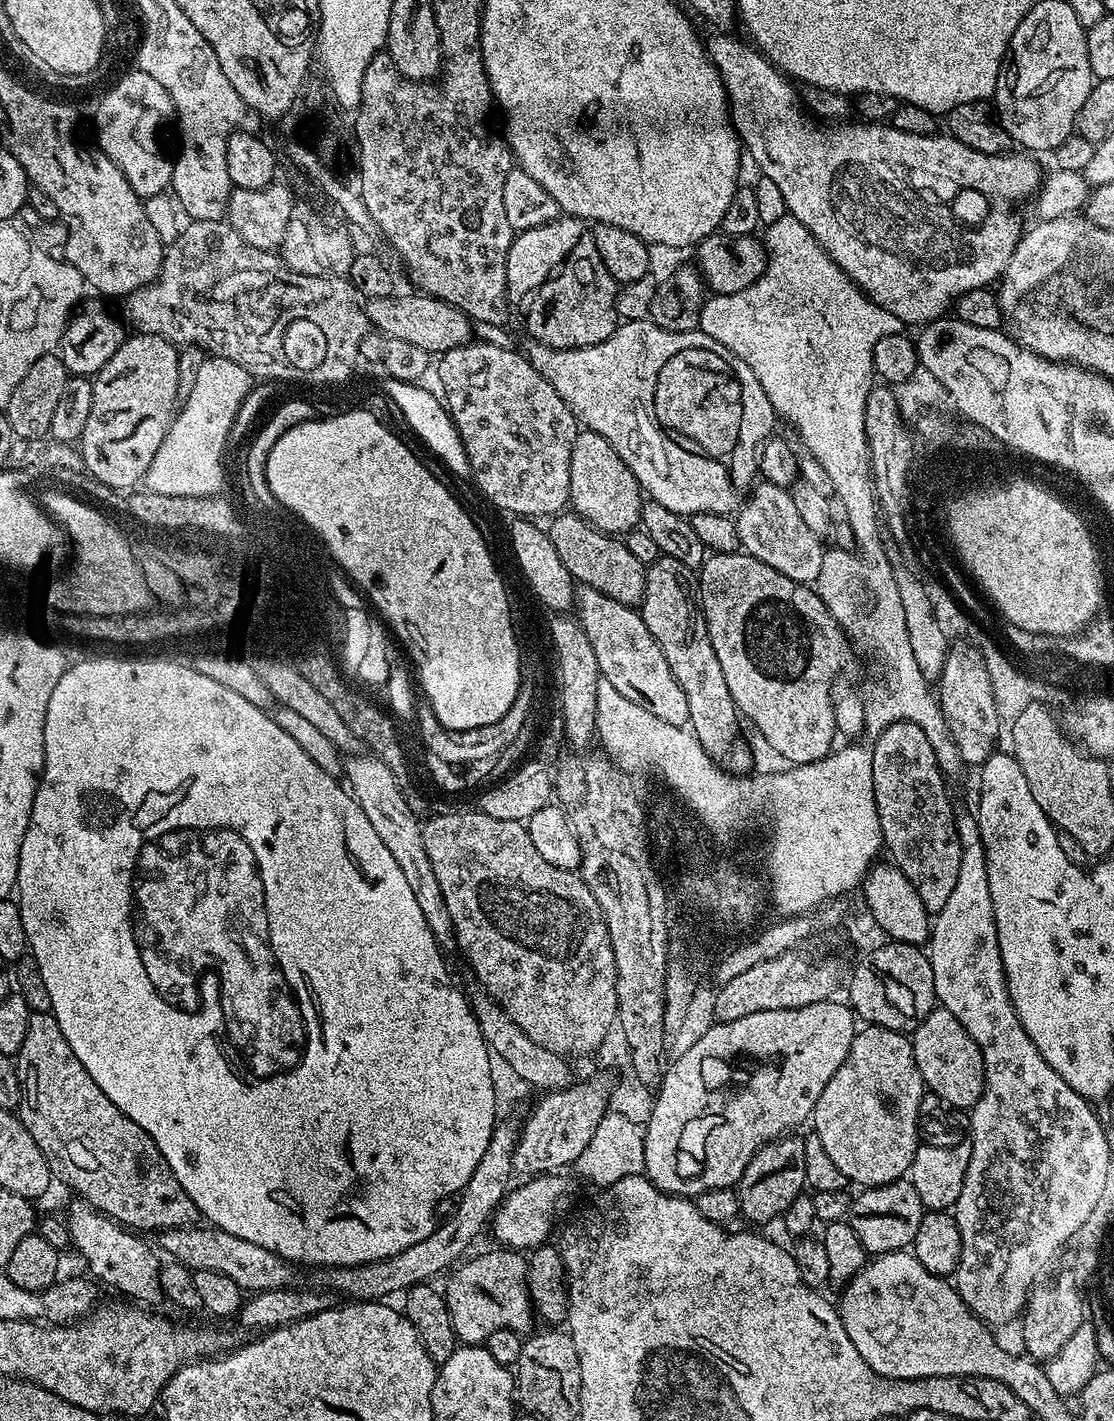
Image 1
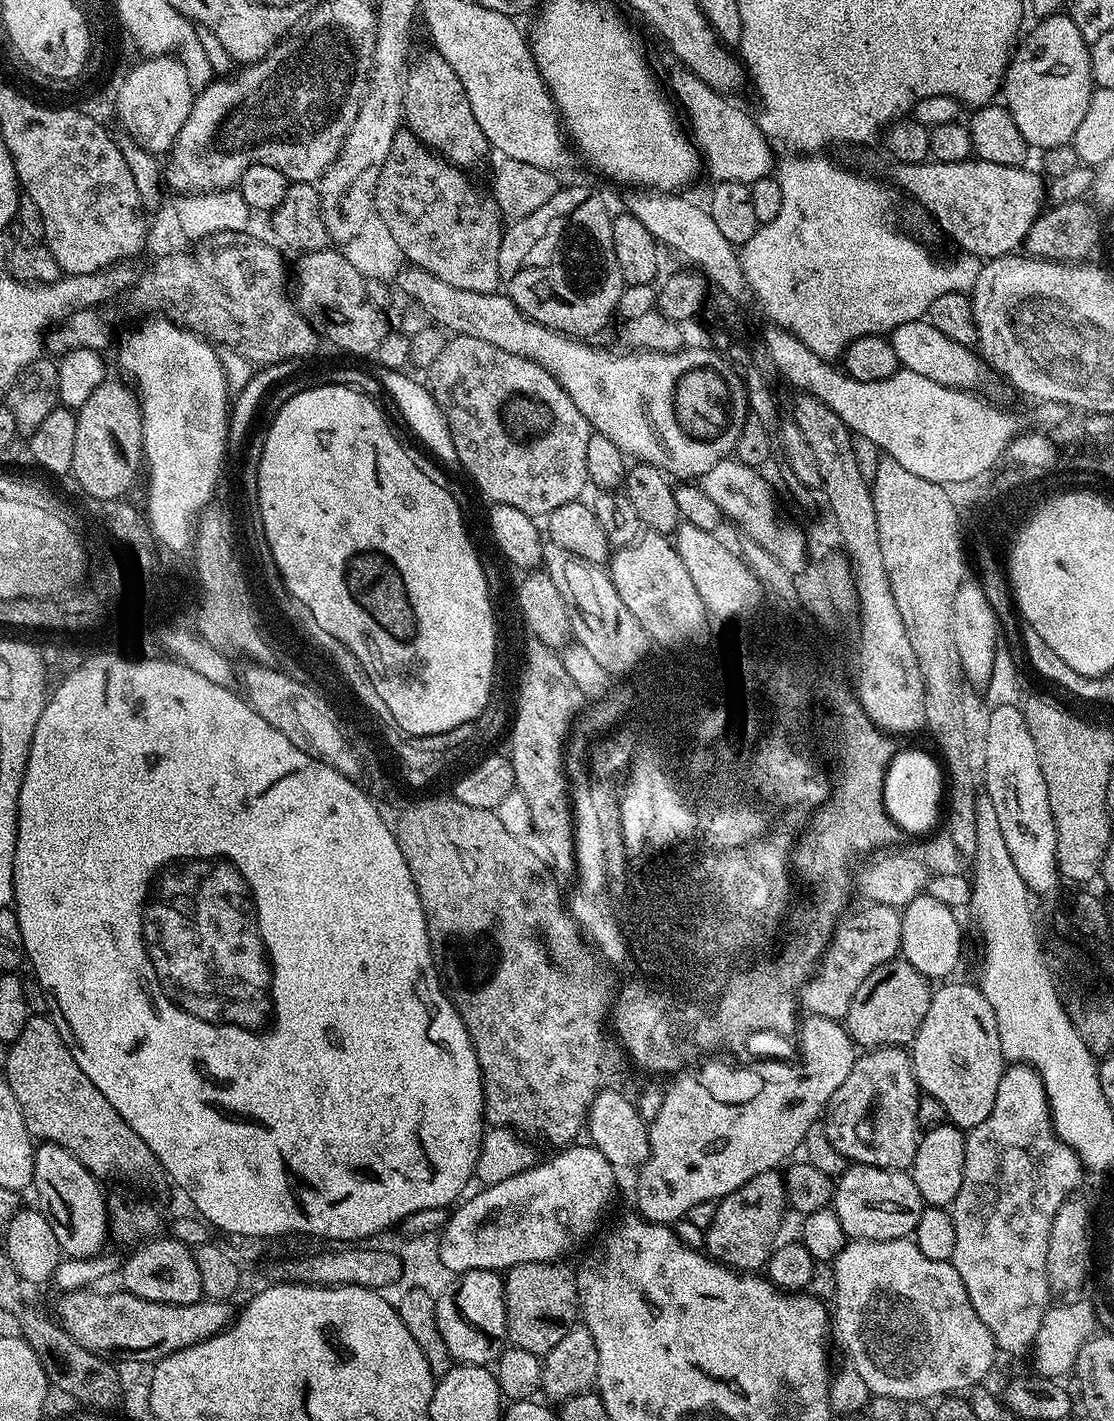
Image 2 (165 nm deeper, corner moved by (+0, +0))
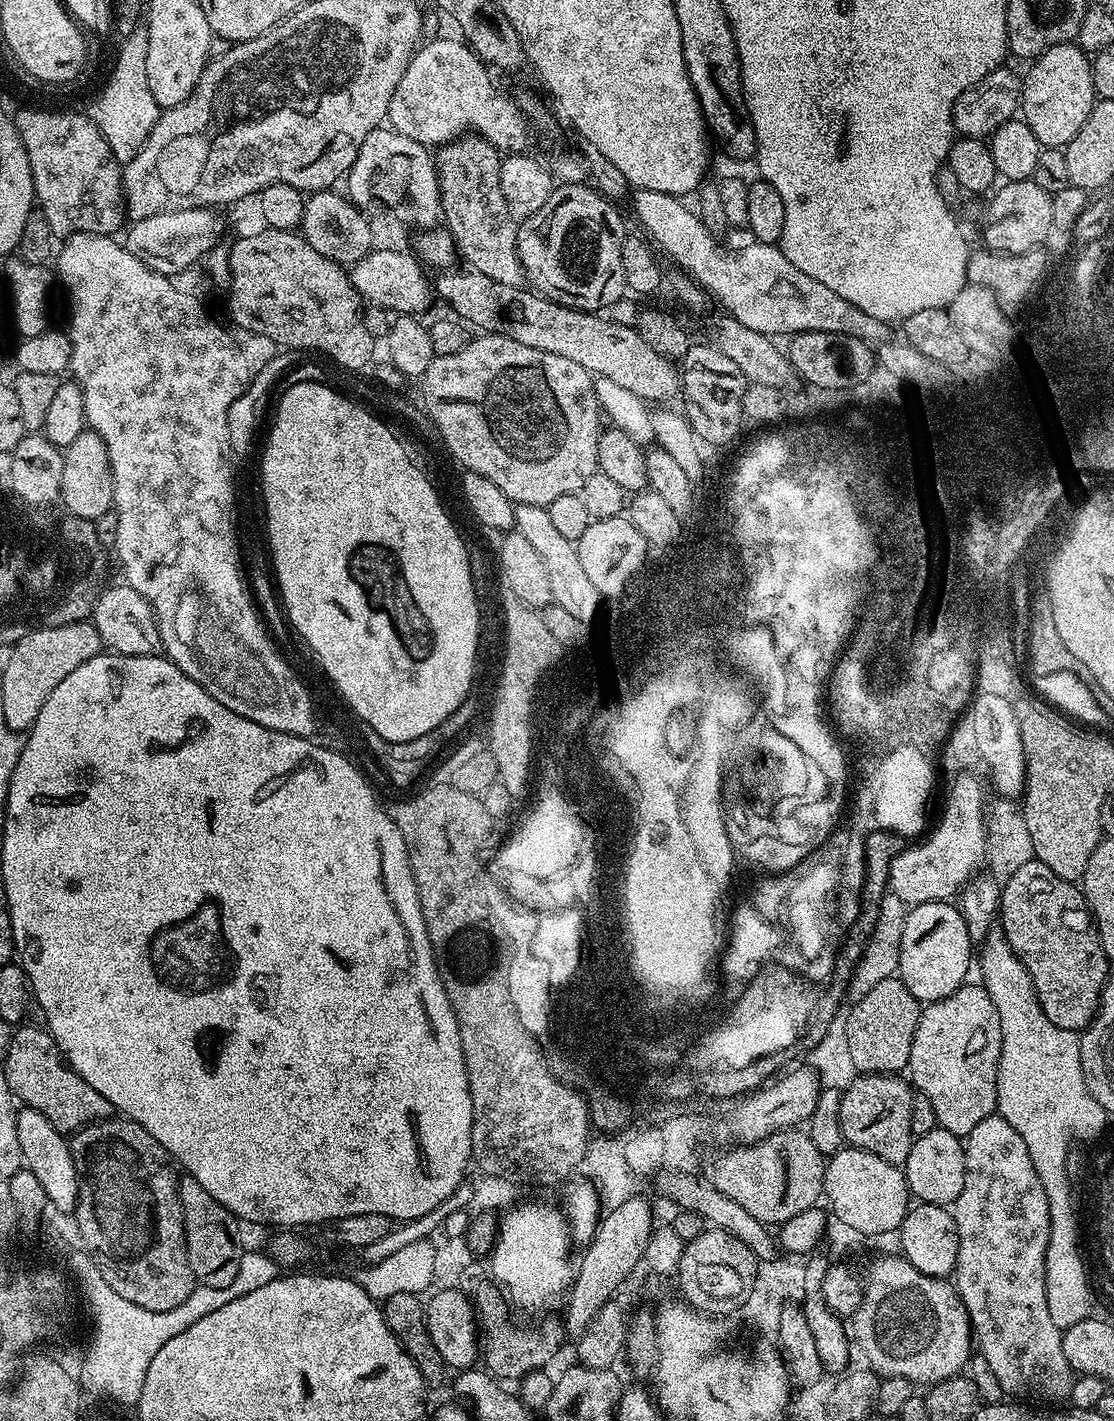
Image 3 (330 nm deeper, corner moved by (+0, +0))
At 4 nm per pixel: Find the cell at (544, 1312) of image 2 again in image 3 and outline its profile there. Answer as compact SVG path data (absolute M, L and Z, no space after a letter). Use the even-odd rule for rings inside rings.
M484 1279L474 1295L474 1307L478 1321L478 1332L482 1337L482 1364L493 1377L501 1381L519 1382L526 1374L547 1369L548 1363L560 1352L566 1341L563 1323L557 1320L544 1320L533 1328L519 1324L512 1317L513 1309L500 1285L491 1279Z

